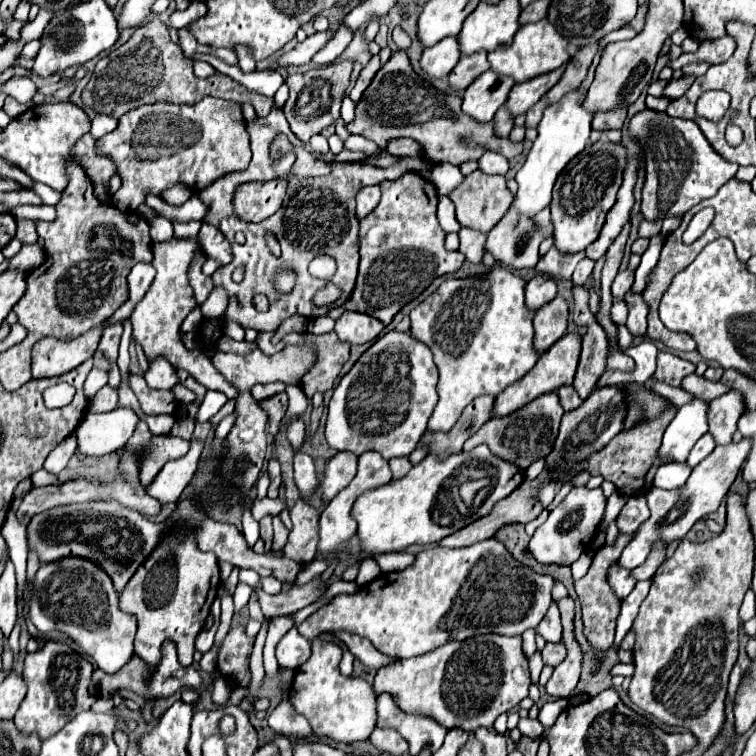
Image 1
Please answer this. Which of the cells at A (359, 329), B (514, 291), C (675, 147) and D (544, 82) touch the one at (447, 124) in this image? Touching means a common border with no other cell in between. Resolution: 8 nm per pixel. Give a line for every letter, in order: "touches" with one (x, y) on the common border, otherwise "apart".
A: apart
B: apart
C: apart
D: apart

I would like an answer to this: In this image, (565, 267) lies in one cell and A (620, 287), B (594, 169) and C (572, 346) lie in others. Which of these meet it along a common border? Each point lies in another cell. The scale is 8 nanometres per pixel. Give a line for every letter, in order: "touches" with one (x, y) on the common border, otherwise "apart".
A: apart
B: touches (567, 252)
C: apart

